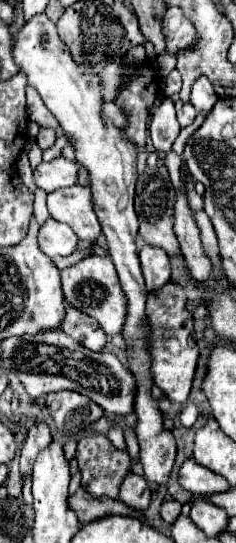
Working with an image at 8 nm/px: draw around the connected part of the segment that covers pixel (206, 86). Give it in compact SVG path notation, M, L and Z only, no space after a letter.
M199 76L199 80L195 80L193 90L191 90L191 104L197 108L197 112L209 112L213 108L213 104L217 102L217 94L213 90L213 84L207 80L207 76Z

